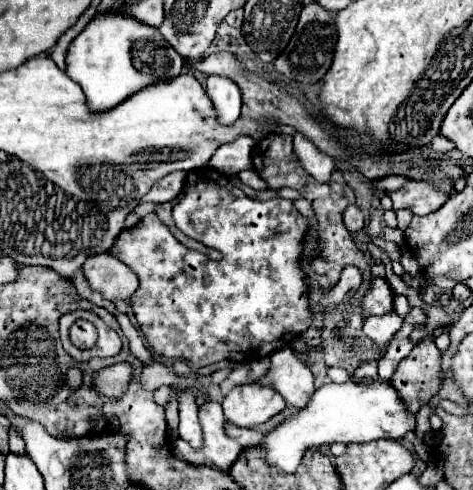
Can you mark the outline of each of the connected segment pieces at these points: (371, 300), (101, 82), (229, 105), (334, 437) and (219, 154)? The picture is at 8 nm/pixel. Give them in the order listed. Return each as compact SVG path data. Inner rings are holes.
M369 279L365 295L359 297L359 313L365 317L371 315L385 315L393 311L393 289L385 279Z
M101 15L101 19L93 19L71 41L67 51L67 75L81 85L91 113L111 111L137 91L171 81L181 71L181 55L165 43L159 31L125 15Z
M209 75L207 77L207 95L213 101L213 109L217 113L219 125L233 125L239 119L241 91L231 79L219 77L219 75Z
M353 381L347 383L325 383L311 395L309 403L303 409L297 409L283 423L273 427L263 435L261 447L265 451L265 459L269 467L277 471L291 473L299 467L305 451L321 445L333 443L361 443L373 439L399 439L407 431L415 429L415 417L407 413L401 403L397 391L389 383L371 383L357 385Z
M241 135L233 141L221 145L208 162L208 167L228 176L250 169L253 163L253 159L251 159L253 147L255 147L255 141L247 135Z

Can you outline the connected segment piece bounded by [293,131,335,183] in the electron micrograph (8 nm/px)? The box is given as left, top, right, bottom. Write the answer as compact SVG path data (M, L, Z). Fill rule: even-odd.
M299 131L293 135L293 153L297 155L297 159L303 165L303 169L311 177L315 177L319 183L331 181L331 175L335 171L333 157L323 153L311 139L307 139Z

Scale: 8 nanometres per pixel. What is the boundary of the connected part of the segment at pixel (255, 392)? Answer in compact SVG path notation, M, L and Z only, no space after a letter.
M253 383L235 387L225 395L221 405L229 423L239 427L255 427L279 413L285 407L285 399L277 391Z

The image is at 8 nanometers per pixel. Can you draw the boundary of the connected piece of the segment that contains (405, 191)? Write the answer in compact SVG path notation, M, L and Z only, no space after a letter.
M449 179L433 185L433 183L425 183L425 181L411 181L405 187L401 187L399 191L389 193L391 201L393 201L393 209L409 209L415 215L427 215L431 211L437 211L451 195L453 187L449 183Z

